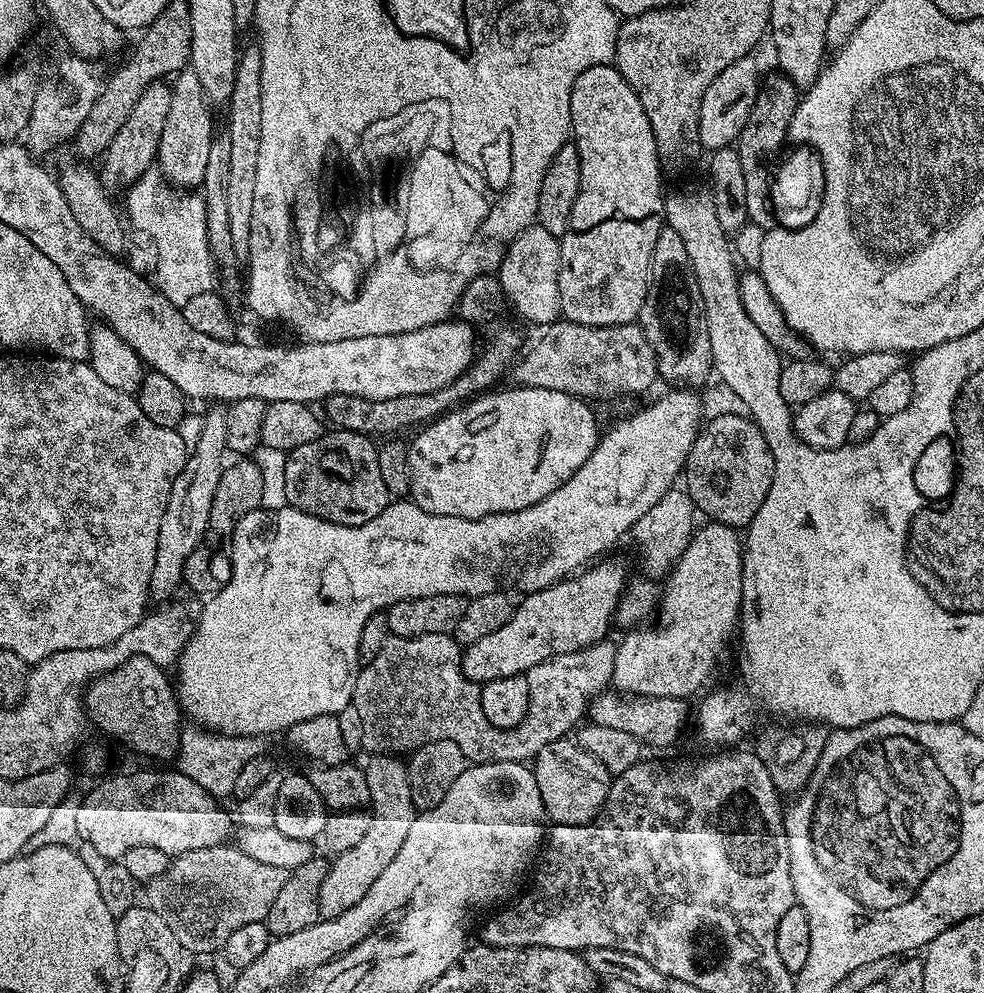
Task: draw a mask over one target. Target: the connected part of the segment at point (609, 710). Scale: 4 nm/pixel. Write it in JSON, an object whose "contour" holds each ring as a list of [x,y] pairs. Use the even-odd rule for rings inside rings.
{"contour":[[[605,690],[599,692],[598,695],[592,697],[588,701],[586,716],[591,723],[598,726],[611,726],[614,730],[626,730],[626,734],[634,734],[634,738],[638,738],[641,745],[652,748],[668,748],[680,735],[684,732],[688,720],[690,724],[690,712],[688,716],[689,701],[684,698],[654,698],[653,696],[630,696],[621,694],[616,690]]]}

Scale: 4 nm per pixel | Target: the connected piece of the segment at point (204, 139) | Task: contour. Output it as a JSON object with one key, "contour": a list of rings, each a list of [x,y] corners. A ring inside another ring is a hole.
{"contour":[[[181,70],[175,73],[171,85],[170,110],[166,113],[166,126],[162,126],[162,138],[158,142],[155,163],[158,168],[160,164],[161,174],[170,183],[184,188],[180,190],[196,190],[206,174],[206,162],[210,155],[210,142],[214,135],[213,109],[204,97],[198,74],[191,70]]]}

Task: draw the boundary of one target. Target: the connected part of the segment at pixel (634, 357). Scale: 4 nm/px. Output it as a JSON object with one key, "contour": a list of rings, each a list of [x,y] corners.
{"contour":[[[560,319],[547,325],[536,344],[512,366],[509,381],[515,387],[558,390],[581,399],[646,391],[659,377],[659,364],[637,323],[590,327]]]}

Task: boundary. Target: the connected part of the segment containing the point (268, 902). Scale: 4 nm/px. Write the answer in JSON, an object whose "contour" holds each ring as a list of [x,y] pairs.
{"contour":[[[223,843],[206,850],[190,850],[186,854],[175,857],[169,863],[168,869],[158,878],[147,881],[147,907],[153,908],[162,918],[162,922],[170,926],[170,931],[174,933],[174,938],[178,938],[185,953],[219,953],[224,947],[226,938],[230,938],[234,930],[247,926],[250,922],[267,921],[270,906],[274,906],[274,898],[278,898],[282,890],[282,882],[286,882],[287,871],[258,862],[257,859],[244,854],[237,846],[228,847],[227,843]]]}

